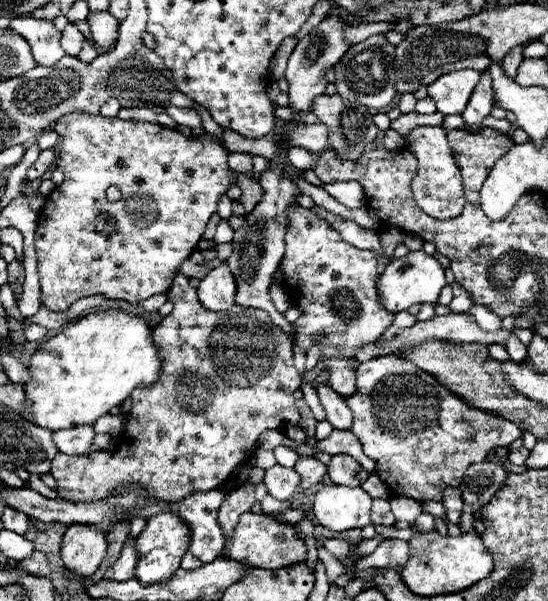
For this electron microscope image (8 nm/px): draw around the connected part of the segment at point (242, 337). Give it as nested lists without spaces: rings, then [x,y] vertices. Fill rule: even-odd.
[[[182,274],[174,278],[168,300],[174,302],[174,310],[152,332],[162,358],[160,380],[150,388],[132,392],[130,418],[116,450],[96,450],[82,456],[58,452],[54,456],[50,474],[56,478],[60,498],[70,502],[104,500],[118,492],[122,484],[140,484],[148,492],[148,498],[162,498],[166,502],[184,500],[192,492],[210,492],[224,484],[234,468],[248,460],[244,452],[256,450],[258,436],[264,430],[284,430],[288,424],[300,424],[294,392],[300,388],[302,376],[294,368],[292,340],[264,310],[238,304],[228,312],[206,310],[200,306],[196,288]]]

